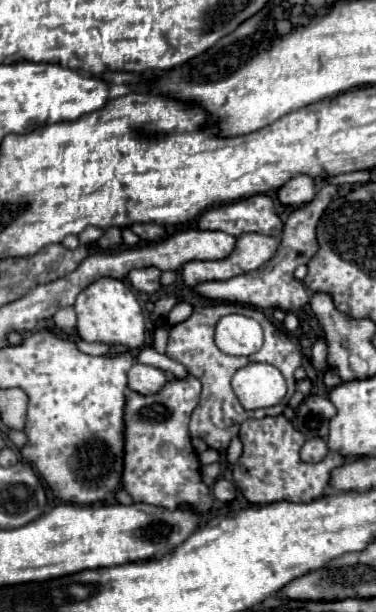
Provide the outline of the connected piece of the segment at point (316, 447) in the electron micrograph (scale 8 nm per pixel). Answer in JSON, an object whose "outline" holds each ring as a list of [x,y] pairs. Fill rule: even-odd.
{"outline":[[[313,437],[313,439],[307,439],[305,445],[301,447],[301,459],[307,461],[307,463],[317,463],[321,461],[325,455],[327,455],[327,445],[321,437]]]}

